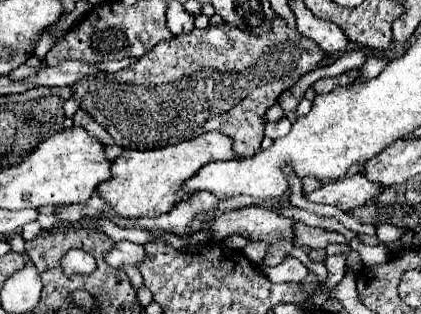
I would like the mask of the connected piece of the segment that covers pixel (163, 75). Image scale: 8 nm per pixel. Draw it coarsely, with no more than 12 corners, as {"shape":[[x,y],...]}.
{"shape":[[223,22],[71,86],[125,150],[217,130],[241,158],[323,52]]}

